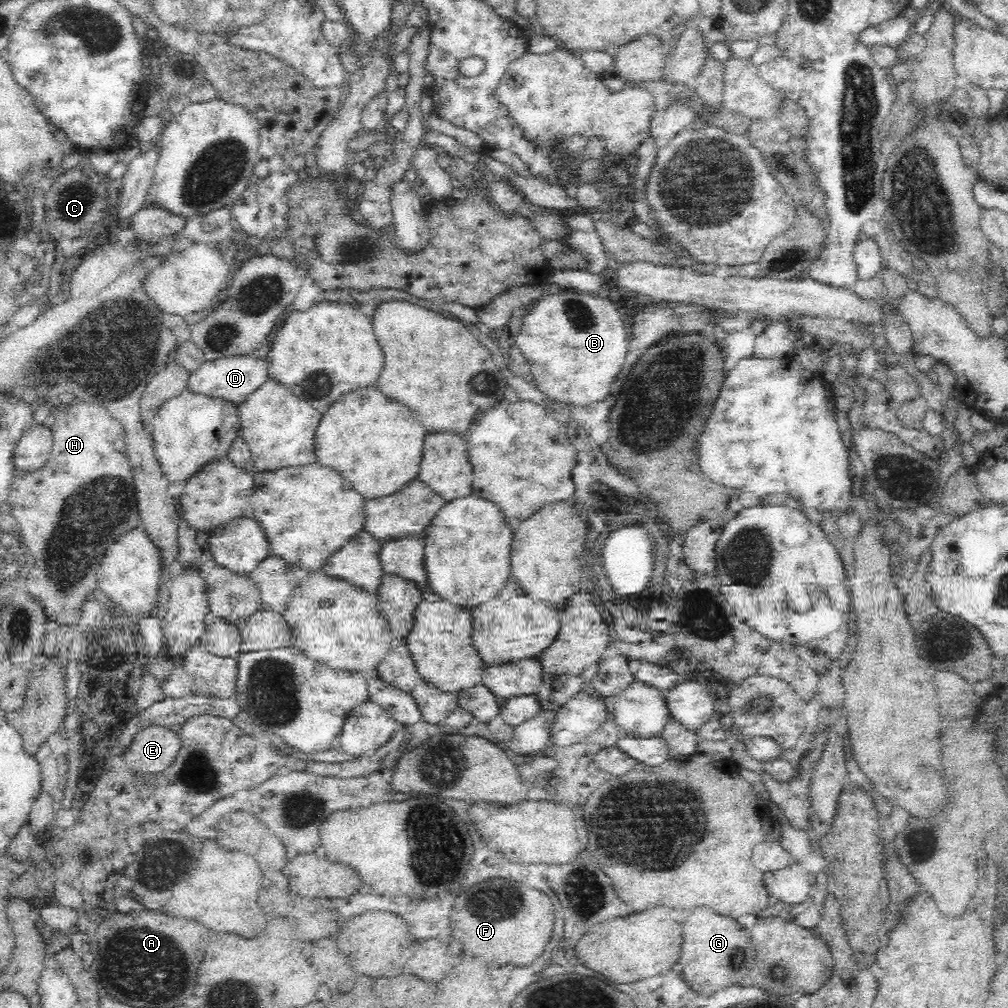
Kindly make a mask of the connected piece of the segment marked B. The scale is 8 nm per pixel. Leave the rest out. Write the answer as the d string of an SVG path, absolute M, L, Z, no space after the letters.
M574 290L552 295L545 293L529 307L528 314L522 316L519 330L515 345L532 364L537 387L554 400L566 400L568 405L588 406L604 400L626 362L628 332L618 310L605 293L578 293Z

